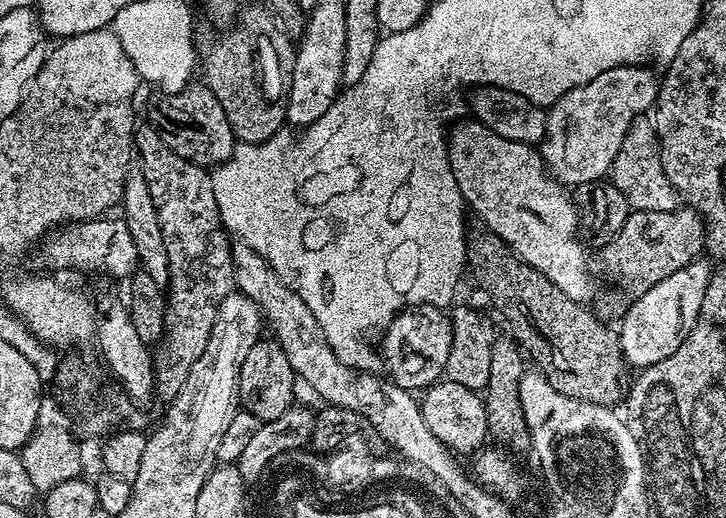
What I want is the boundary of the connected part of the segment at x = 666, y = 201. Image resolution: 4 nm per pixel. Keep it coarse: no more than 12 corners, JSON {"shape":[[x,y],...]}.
{"shape":[[637,118],[610,183],[638,212],[675,212],[682,197],[662,170],[660,142]]}

